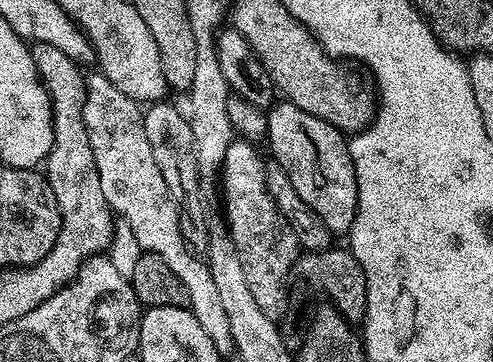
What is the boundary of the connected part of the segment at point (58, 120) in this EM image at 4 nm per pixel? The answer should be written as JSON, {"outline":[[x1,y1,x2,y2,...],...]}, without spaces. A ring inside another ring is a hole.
{"outline":[[33,41,30,49,36,71,40,81,44,83,52,106,54,140,47,156,52,159,52,174,92,174,92,167,95,166,94,156,90,152,90,140,86,136,84,118,80,114,86,89,82,74,80,78,81,69,66,56,66,52,54,48,54,44]]}

